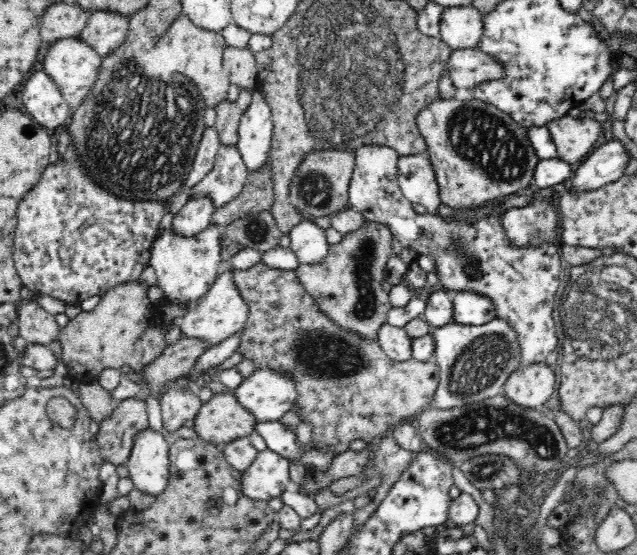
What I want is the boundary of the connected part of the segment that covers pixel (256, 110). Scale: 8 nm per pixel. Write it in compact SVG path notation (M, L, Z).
M252 91L249 106L243 110L237 126L237 147L249 171L260 168L268 159L273 118L268 101L258 91Z

